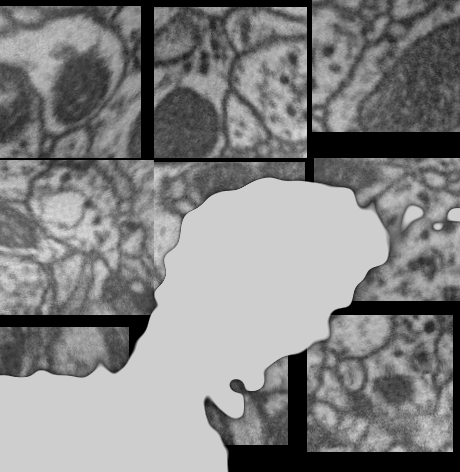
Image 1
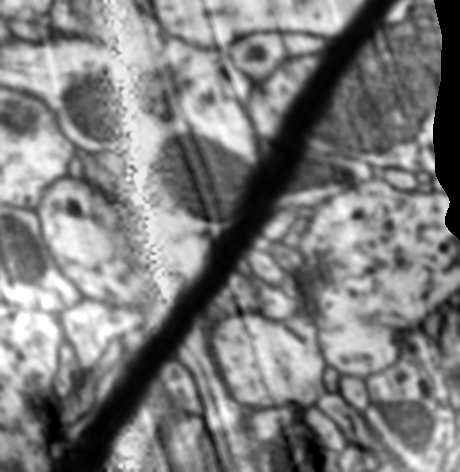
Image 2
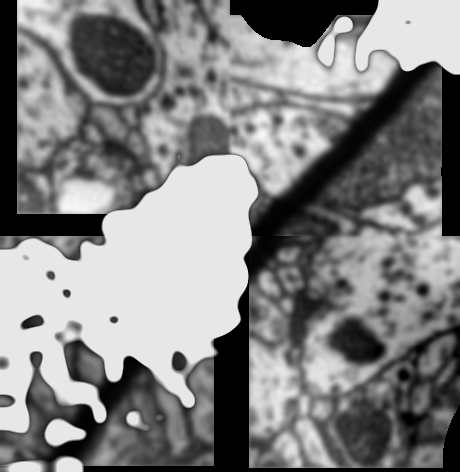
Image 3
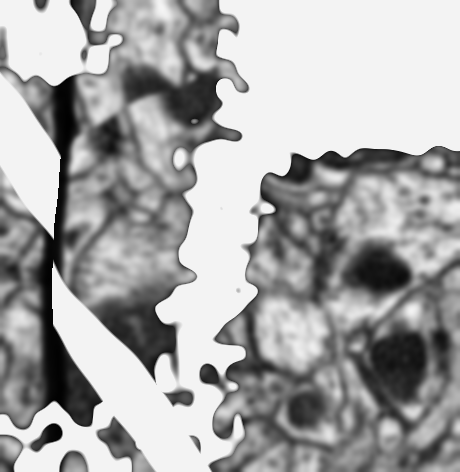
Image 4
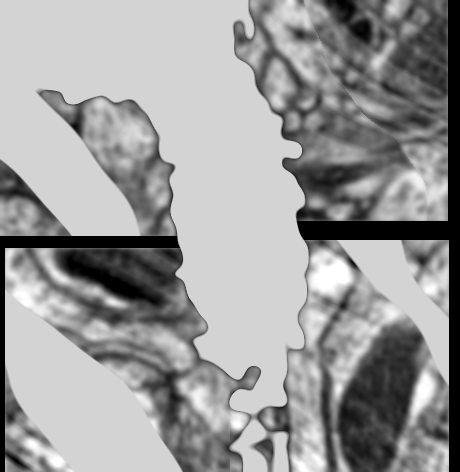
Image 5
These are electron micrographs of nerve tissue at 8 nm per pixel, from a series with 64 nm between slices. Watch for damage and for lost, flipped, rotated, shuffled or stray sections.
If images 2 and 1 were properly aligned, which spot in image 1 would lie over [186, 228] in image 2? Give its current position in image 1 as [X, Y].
[150, 176]

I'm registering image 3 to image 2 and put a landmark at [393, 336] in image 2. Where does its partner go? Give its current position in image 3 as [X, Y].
[377, 356]

